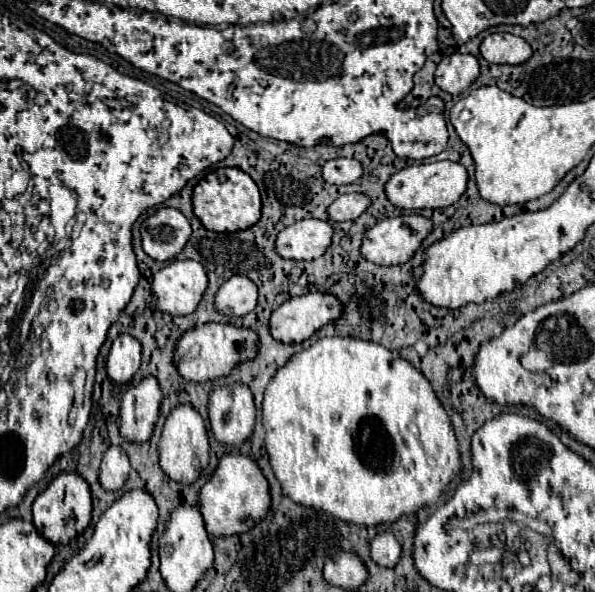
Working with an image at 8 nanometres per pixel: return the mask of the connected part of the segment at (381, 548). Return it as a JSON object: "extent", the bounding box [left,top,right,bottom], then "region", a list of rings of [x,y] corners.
{"extent":[371,531,401,567],"region":[[[391,531],[379,533],[371,541],[371,559],[381,567],[395,567],[401,557],[401,545]]]}

